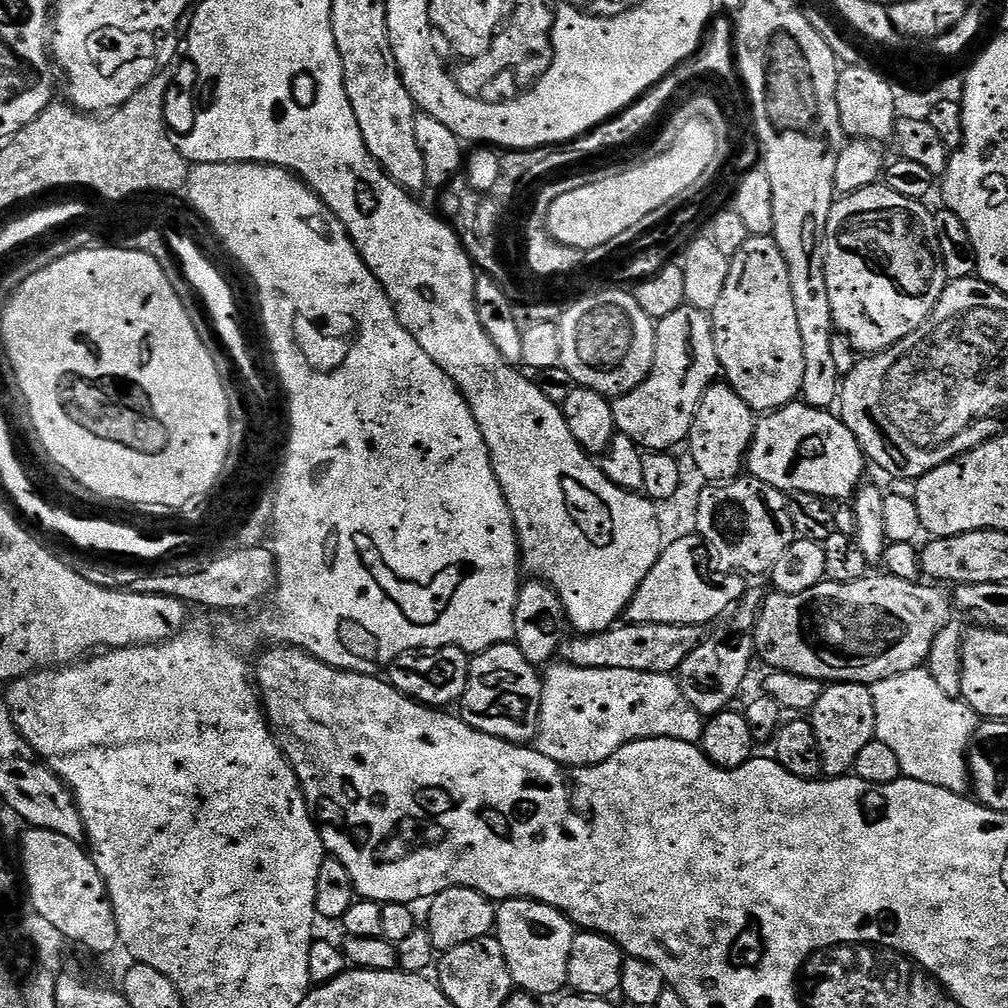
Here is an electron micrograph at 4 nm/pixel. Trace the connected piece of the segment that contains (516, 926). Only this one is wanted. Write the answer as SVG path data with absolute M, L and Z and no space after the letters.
M505 900L496 910L494 935L502 946L513 985L530 996L555 997L568 988L570 948L574 946L576 933L577 929L564 913L536 900Z

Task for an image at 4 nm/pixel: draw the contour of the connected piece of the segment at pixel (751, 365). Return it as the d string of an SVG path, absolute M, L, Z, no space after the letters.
M775 235L749 236L728 265L730 274L726 274L722 298L718 298L718 306L710 314L720 371L753 412L777 412L801 395L806 370L790 270Z

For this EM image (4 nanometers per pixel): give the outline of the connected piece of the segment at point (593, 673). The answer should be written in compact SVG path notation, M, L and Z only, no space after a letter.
M556 662L543 673L536 751L565 768L589 768L635 740L670 738L699 745L705 721L686 702L675 675L642 670L579 668Z

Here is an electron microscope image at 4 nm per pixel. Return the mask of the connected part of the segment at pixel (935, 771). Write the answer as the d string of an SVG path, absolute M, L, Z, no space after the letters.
M924 666L903 671L894 678L882 679L871 685L871 689L875 706L876 739L884 742L897 755L901 775L908 780L965 793L970 784L967 755L980 725L980 717L975 710L963 699L947 696L934 680L929 669Z

